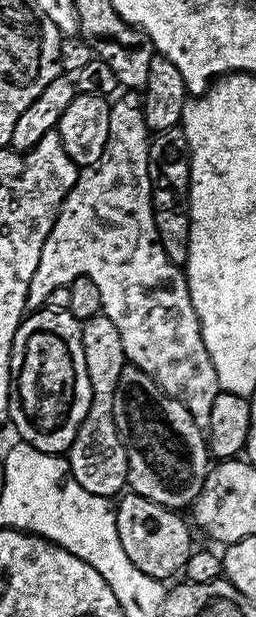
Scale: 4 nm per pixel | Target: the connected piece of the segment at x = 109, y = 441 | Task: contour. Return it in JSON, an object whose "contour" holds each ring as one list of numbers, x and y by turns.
{"contour":[[103,313,83,320,80,332,82,353,86,353,86,369,90,373,92,400,90,409,86,409,86,417,66,452,66,458,78,485,82,485,86,493,116,497,125,490,128,482,126,449,114,421,114,389,118,389,118,377,122,377,122,369,126,365,122,333,118,333,118,325,114,325,114,321,110,321,110,317]]}

